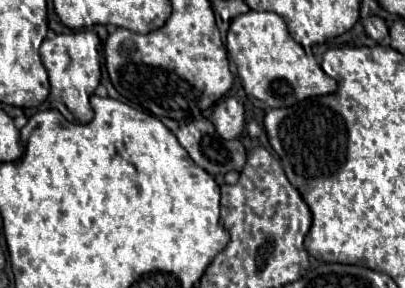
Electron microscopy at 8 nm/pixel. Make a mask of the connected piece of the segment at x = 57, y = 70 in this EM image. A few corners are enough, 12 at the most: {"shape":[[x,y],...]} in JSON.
{"shape":[[94,31],[44,39],[50,99],[70,123],[94,117],[100,83]]}

